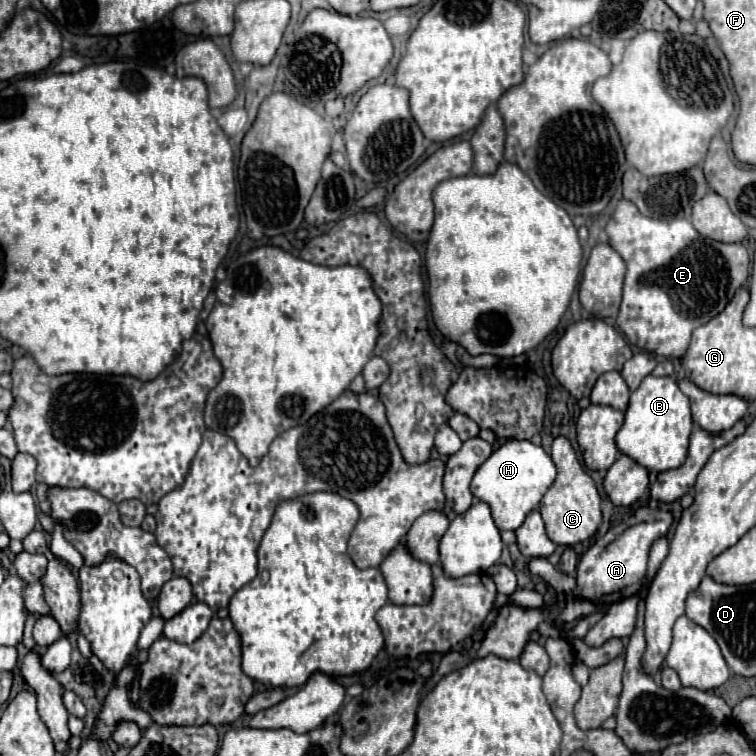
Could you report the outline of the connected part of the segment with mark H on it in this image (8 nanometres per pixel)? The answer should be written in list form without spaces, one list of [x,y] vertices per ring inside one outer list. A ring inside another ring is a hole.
[[[508,440],[476,470],[470,490],[478,500],[490,506],[498,530],[516,530],[526,514],[538,508],[554,478],[556,466],[542,446],[536,446],[530,440]]]

